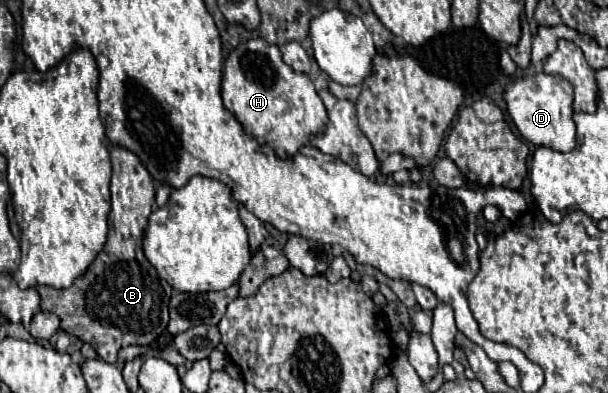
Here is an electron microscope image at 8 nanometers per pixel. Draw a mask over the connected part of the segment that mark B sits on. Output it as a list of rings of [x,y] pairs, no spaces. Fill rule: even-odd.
[[[111,147],[111,213],[109,235],[103,251],[95,257],[89,269],[75,279],[67,289],[41,285],[41,309],[59,315],[61,329],[89,343],[97,355],[107,361],[117,361],[117,351],[127,345],[149,345],[165,331],[169,313],[171,287],[163,285],[157,271],[149,265],[141,251],[141,237],[147,227],[147,217],[153,211],[155,187],[141,159],[125,147]],[[93,283],[93,287],[91,287]],[[91,291],[91,311],[87,311],[87,293]]]

